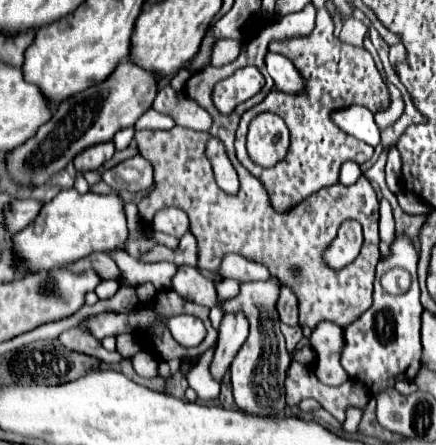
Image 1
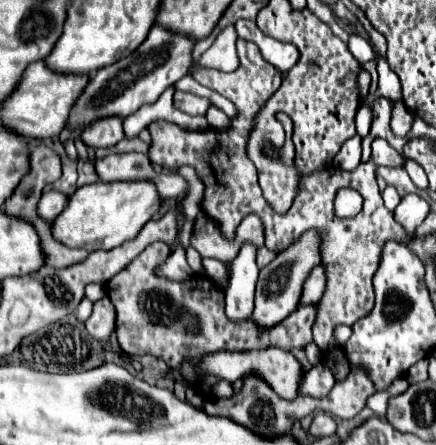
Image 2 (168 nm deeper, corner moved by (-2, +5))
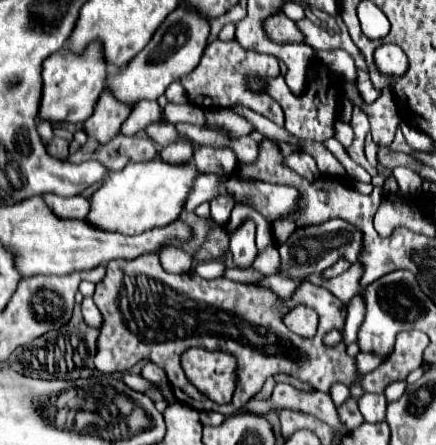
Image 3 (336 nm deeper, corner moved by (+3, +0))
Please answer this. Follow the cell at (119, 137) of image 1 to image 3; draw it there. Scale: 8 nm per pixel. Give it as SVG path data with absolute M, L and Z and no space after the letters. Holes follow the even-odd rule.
M141 101L139 105L135 105L131 115L123 123L121 133L131 137L131 135L137 135L139 131L143 131L151 123L163 123L163 109L159 107L157 101Z

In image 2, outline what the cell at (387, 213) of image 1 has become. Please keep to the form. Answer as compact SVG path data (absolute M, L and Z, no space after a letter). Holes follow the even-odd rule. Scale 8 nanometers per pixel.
M386 186L386 190L382 192L382 198L384 198L384 204L388 210L394 210L400 204L400 194L392 186Z

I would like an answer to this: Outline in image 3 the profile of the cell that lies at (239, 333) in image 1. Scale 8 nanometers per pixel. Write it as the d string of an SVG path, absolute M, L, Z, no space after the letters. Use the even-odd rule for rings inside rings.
M245 221L237 231L233 231L229 241L229 251L233 255L233 263L239 269L249 269L257 257L255 247L255 223Z

